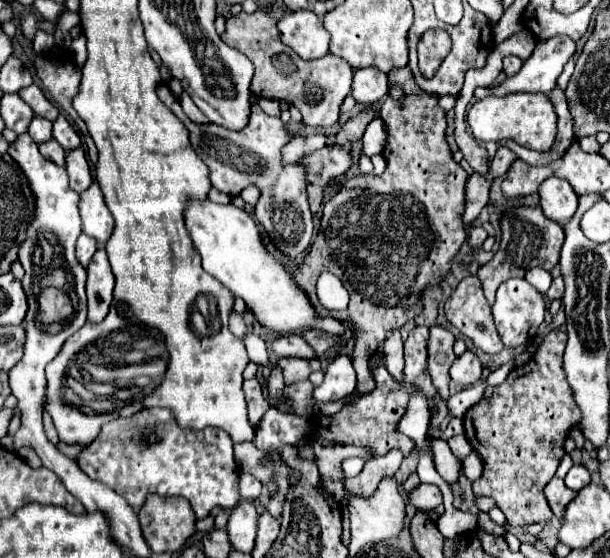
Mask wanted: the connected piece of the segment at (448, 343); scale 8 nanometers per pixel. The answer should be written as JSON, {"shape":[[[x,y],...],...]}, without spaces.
{"shape":[[[441,326],[431,328],[431,336],[427,342],[427,354],[429,354],[429,374],[433,380],[433,386],[439,388],[439,392],[445,396],[449,390],[449,368],[455,360],[453,354],[453,334]]]}

